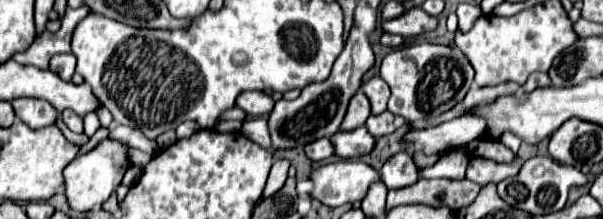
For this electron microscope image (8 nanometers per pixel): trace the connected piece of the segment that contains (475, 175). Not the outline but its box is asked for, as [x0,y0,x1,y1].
[467,157,521,185]

